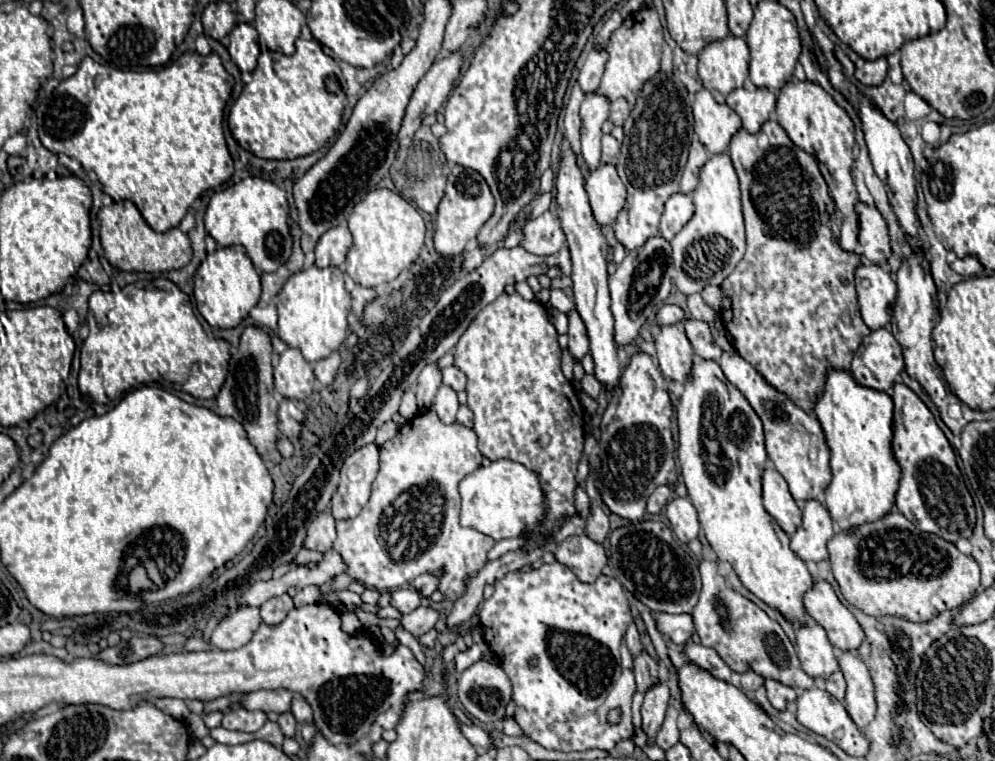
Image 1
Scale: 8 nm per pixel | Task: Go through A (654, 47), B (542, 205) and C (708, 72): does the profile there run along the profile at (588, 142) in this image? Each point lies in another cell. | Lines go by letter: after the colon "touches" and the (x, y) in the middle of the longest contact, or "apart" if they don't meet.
A: touches (604, 94)
B: apart
C: apart

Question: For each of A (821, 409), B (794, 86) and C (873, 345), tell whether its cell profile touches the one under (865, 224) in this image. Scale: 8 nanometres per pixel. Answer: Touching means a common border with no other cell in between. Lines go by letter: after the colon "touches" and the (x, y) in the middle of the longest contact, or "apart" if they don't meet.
A: apart
B: touches (856, 221)
C: apart

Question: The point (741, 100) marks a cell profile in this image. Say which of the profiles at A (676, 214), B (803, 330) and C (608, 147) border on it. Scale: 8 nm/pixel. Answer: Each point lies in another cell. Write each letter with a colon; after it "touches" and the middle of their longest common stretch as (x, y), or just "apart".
A: apart
B: touches (760, 128)
C: apart

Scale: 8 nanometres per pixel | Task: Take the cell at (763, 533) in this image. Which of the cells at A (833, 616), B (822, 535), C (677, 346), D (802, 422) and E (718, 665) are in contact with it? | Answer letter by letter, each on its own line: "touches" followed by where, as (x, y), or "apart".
A: touches (802, 598)
B: touches (795, 553)
C: touches (690, 369)
D: touches (749, 405)
E: apart

